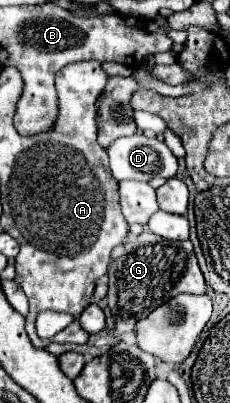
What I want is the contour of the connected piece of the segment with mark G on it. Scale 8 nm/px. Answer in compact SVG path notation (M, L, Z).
M150 231L140 233L134 241L124 245L124 255L110 263L108 277L110 277L108 305L116 321L116 329L94 333L84 345L51 343L46 347L48 352L58 357L67 351L78 351L86 357L86 361L90 361L92 357L108 351L114 343L118 343L124 331L132 331L136 321L140 321L144 315L148 315L168 299L176 297L178 293L196 293L196 295L206 293L206 283L198 267L192 243L168 241Z

